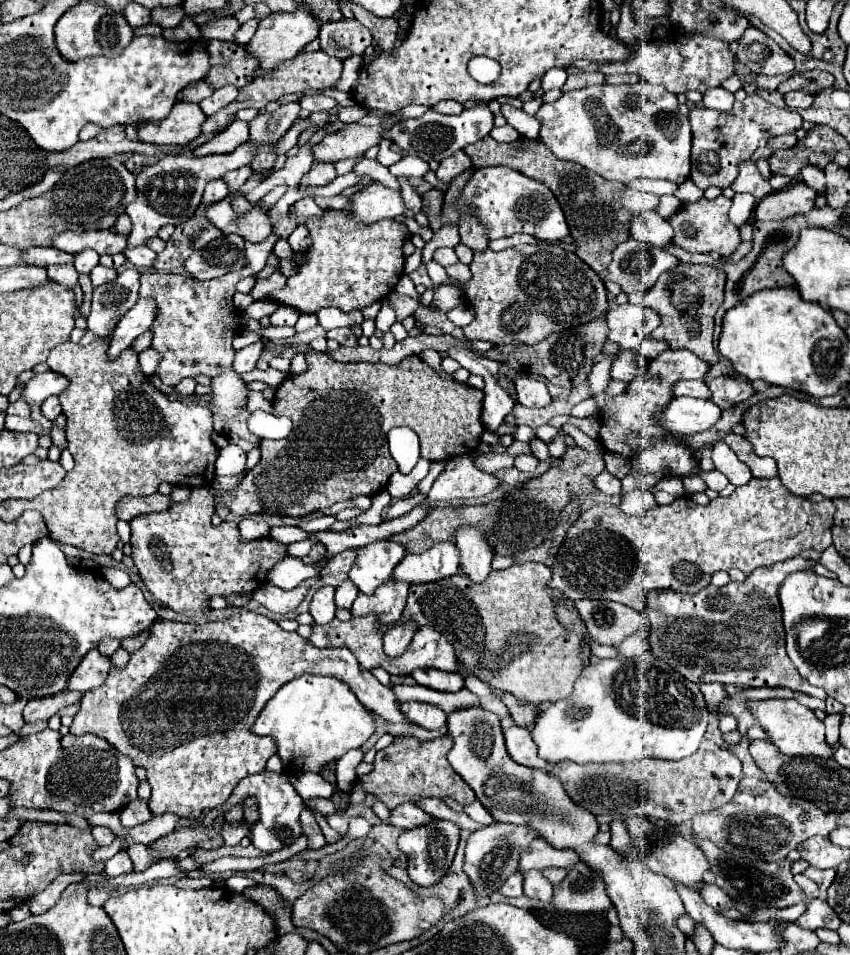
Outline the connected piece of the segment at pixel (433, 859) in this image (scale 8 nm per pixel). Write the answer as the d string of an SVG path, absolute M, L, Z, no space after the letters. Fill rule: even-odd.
M435 819L435 821L431 821L431 825L423 825L419 829L405 831L401 835L401 847L399 849L409 859L407 873L409 873L411 881L417 883L419 887L433 887L435 883L439 883L447 875L447 871L453 863L457 843L459 843L459 827L451 821ZM447 855L449 855L449 859L447 859Z

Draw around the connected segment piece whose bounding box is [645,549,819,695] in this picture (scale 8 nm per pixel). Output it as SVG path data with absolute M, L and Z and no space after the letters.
M805 551L799 557L775 563L771 567L759 567L755 569L743 583L727 583L725 587L703 587L695 595L681 595L671 591L651 591L647 595L647 619L651 625L655 625L651 633L651 651L655 657L663 657L675 671L683 673L689 681L699 683L733 683L741 687L787 687L793 691L801 691L807 695L813 695L815 687L811 687L795 665L789 663L787 651L785 651L785 629L781 619L781 603L779 603L779 587L785 581L787 575L795 571L813 571L813 567L819 563L817 551Z

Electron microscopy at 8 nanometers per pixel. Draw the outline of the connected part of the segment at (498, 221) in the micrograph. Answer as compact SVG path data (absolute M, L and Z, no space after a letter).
M505 165L475 169L475 173L463 187L457 201L451 205L447 203L443 205L441 215L439 215L441 225L449 225L449 223L459 225L463 209L467 209L469 215L475 217L485 227L489 239L501 239L501 237L511 237L515 233L527 233L527 235L547 241L547 239L563 239L569 235L559 201L549 191L549 187Z

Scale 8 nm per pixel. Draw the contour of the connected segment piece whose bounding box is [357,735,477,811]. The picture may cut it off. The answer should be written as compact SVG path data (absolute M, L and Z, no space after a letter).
M397 735L389 747L377 751L373 771L363 777L357 777L357 781L363 785L365 793L377 795L391 811L403 803L413 803L419 797L451 797L461 805L469 805L477 797L471 791L471 787L461 779L461 775L457 775L453 767L447 763L449 747L451 739L445 735L433 741L419 741L411 735Z

